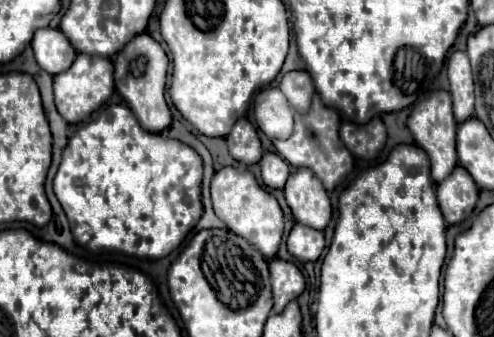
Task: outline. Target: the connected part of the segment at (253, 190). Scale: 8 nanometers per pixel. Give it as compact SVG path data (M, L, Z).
M226 166L218 170L210 184L212 204L216 216L226 224L228 230L236 232L244 240L248 240L252 246L256 246L266 260L270 260L280 246L283 238L284 216L280 210L280 204L272 194L268 194L264 188L258 186L256 178L248 170L238 170L232 166Z

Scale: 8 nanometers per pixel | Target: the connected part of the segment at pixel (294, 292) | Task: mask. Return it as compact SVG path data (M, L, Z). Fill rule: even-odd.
M272 258L270 266L270 282L272 282L272 298L274 298L274 312L282 312L282 308L298 298L304 292L304 276L302 272L282 258Z

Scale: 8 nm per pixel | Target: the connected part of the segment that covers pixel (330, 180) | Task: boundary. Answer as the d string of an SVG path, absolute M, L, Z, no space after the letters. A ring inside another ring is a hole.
M316 94L308 114L294 112L294 132L292 132L292 136L286 138L286 140L272 140L272 144L276 146L278 154L284 160L288 160L296 168L300 168L300 166L310 168L322 180L324 188L332 190L334 184L340 180L340 176L346 176L354 166L354 156L340 142L338 128L340 128L340 114L332 108L328 112L328 108L322 104L320 96Z

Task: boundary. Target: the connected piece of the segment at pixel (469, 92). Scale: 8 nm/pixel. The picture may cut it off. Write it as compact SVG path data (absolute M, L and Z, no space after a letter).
M454 52L448 60L450 94L454 102L454 118L458 124L474 116L474 80L466 52Z

